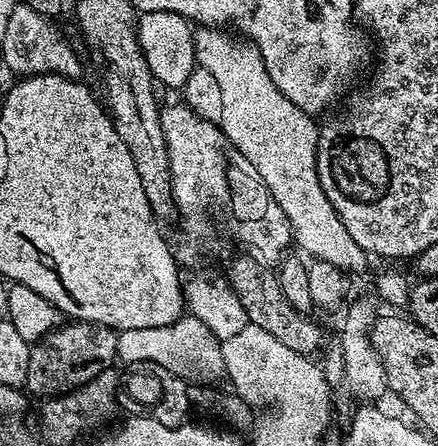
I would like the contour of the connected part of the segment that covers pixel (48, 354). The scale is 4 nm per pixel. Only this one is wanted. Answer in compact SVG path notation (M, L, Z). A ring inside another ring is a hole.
M85 320L61 323L60 327L31 345L27 391L32 391L39 398L61 396L90 382L90 378L98 378L98 374L113 367L117 359L117 335L117 329L91 324Z

